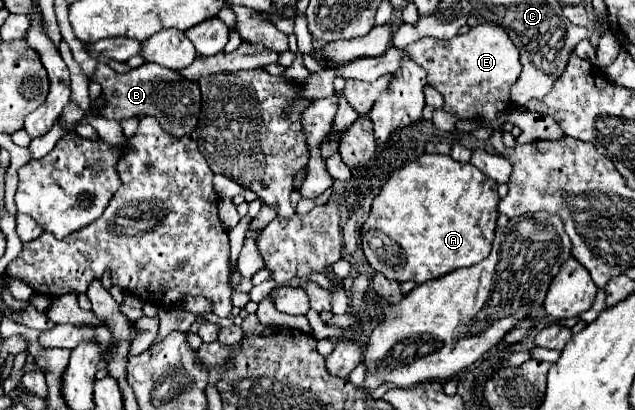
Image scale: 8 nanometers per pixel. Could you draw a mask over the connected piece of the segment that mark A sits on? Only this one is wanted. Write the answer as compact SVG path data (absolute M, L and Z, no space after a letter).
M423 154L395 170L373 200L369 218L361 228L363 254L375 272L383 272L391 280L415 280L417 284L439 278L455 268L473 266L491 252L495 222L499 216L497 202L497 182L483 176L473 164L463 164L443 154Z

